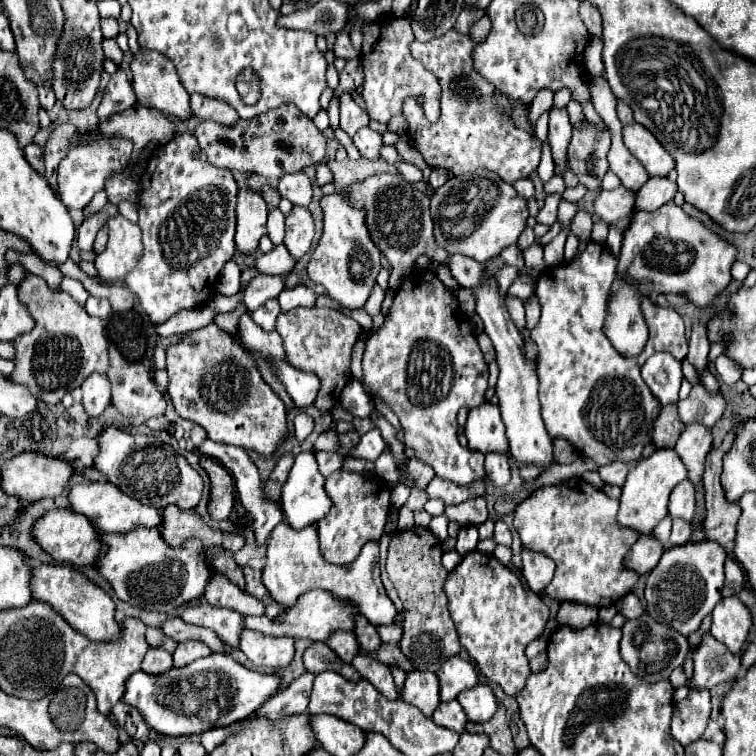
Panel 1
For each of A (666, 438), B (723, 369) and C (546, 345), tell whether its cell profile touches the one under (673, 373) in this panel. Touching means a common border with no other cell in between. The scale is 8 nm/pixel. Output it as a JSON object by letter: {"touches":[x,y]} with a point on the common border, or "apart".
{"A":{"touches":[670,403]},"B":"apart","C":{"touches":[644,379]}}

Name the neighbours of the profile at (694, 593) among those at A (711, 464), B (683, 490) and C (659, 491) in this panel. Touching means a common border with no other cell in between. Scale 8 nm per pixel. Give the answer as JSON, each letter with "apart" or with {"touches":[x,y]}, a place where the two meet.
{"A":{"touches":[715,542]},"B":"apart","C":"apart"}

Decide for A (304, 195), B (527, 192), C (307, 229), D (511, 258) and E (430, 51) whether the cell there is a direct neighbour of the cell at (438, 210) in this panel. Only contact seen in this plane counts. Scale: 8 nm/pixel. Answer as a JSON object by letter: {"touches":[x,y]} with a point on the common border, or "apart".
{"A":"apart","B":{"touches":[518,193]},"C":"apart","D":{"touches":[506,247]},"E":{"touches":[488,170]}}

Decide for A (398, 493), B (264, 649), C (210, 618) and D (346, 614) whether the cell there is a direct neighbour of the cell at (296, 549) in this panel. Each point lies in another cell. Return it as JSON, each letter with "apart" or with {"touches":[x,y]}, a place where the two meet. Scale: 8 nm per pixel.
{"A":"apart","B":"apart","C":"apart","D":{"touches":[332,594]}}

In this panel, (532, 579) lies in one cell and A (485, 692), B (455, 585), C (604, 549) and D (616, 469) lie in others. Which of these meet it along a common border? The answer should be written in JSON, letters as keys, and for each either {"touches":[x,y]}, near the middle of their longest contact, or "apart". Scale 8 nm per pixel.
{"A":"apart","B":{"touches":[528,587]},"C":{"touches":[547,557]},"D":"apart"}

